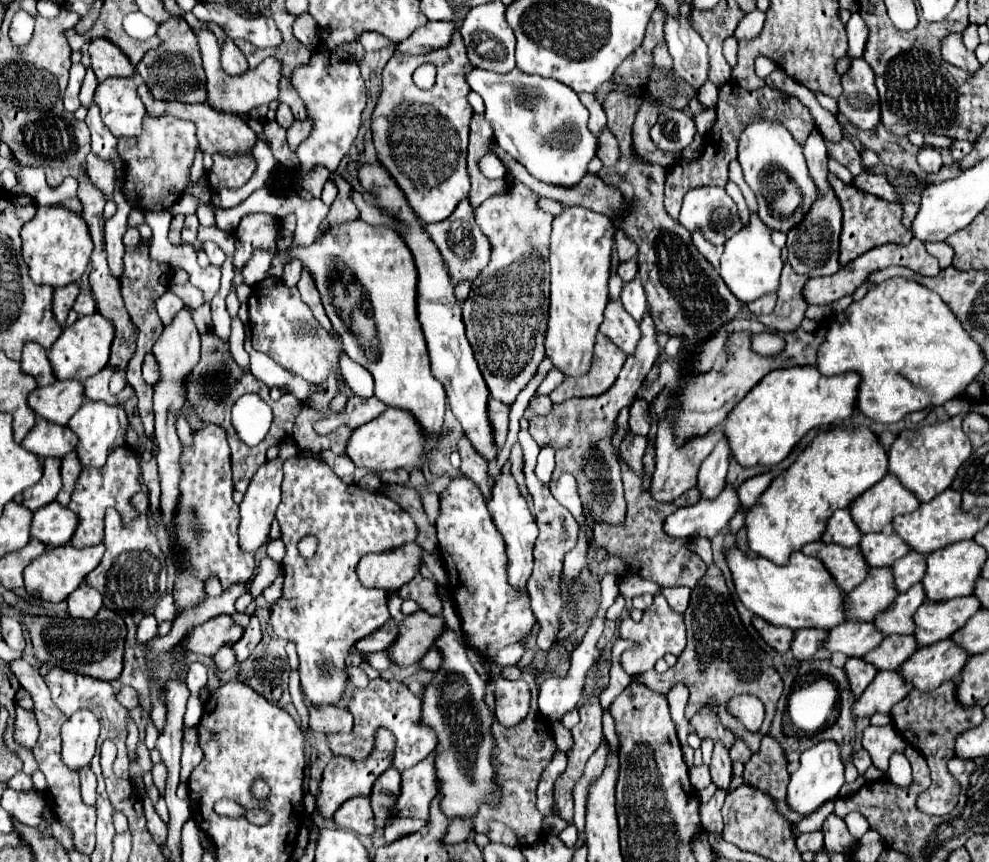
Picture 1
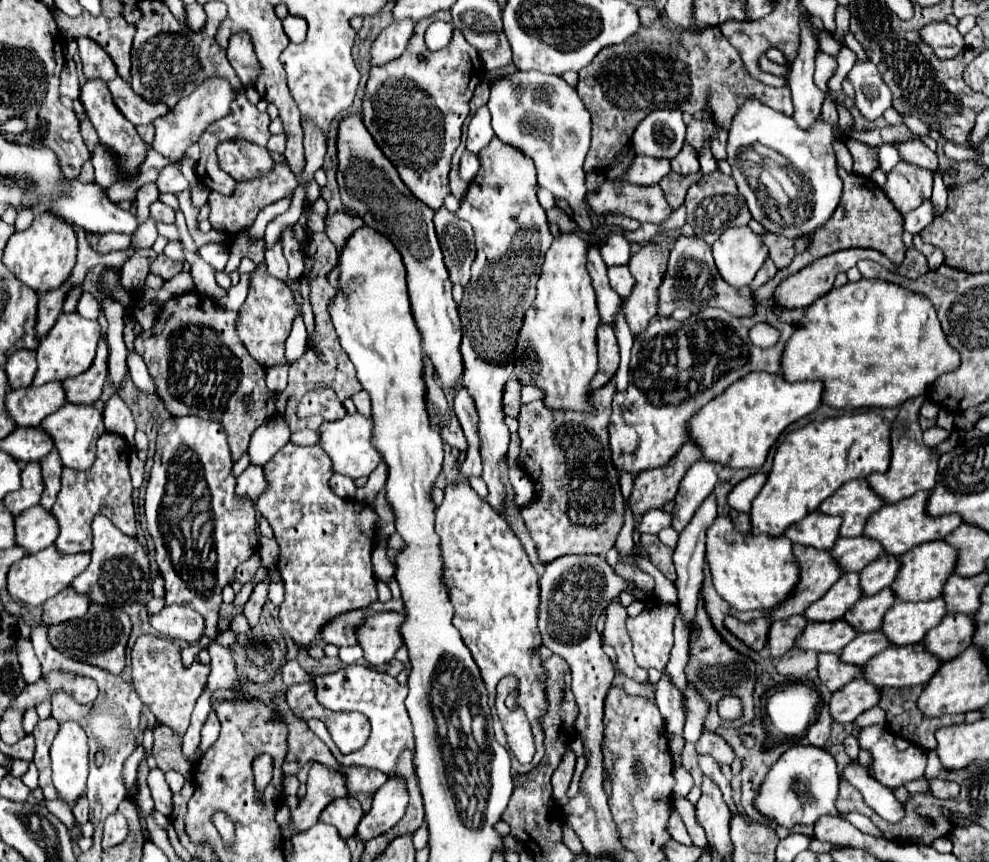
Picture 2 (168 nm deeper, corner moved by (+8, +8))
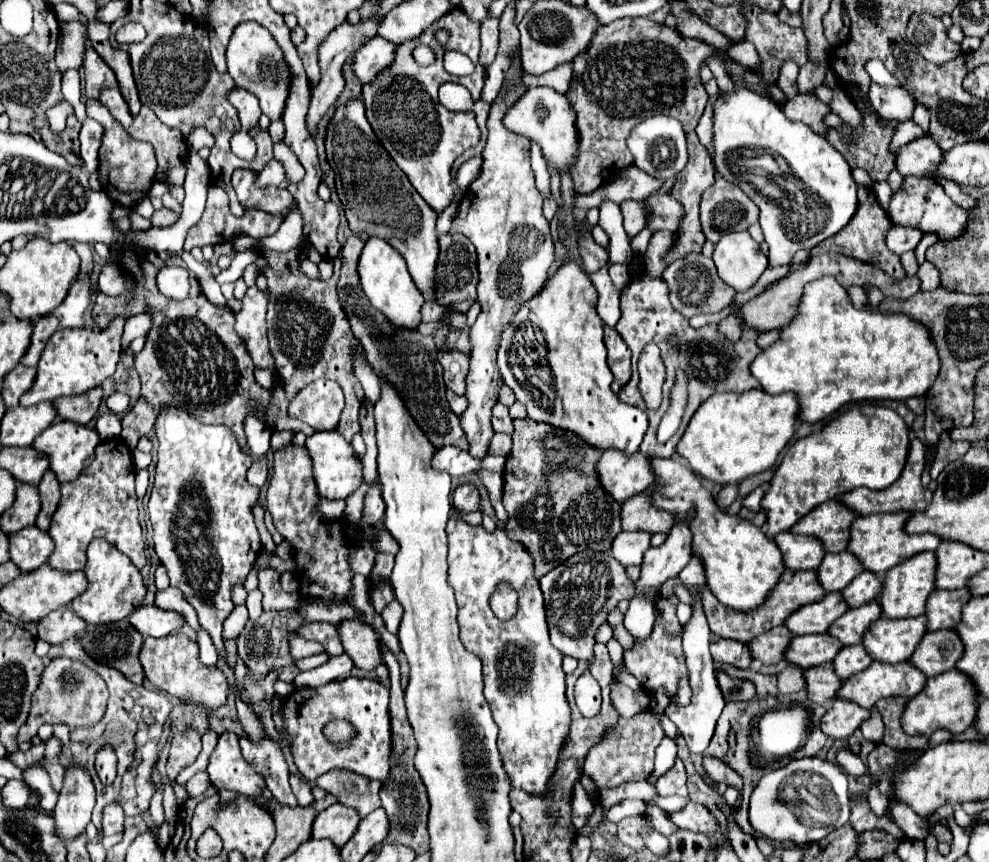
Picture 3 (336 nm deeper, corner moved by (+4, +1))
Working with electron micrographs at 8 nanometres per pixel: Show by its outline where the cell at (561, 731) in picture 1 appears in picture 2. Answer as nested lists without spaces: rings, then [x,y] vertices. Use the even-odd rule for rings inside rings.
[[[568,746],[562,763],[558,765],[558,769],[552,775],[552,787],[554,787],[552,795],[554,795],[554,799],[556,799],[556,803],[560,807],[564,807],[570,801],[566,797],[566,791],[570,787],[570,781],[572,781],[572,775],[574,775],[574,767],[576,767],[576,755],[570,751]]]

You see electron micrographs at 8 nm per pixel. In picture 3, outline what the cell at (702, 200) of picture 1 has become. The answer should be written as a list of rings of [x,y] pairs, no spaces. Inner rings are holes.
[[[722,176],[704,192],[700,202],[700,224],[704,236],[716,244],[728,232],[748,230],[758,222],[758,206]]]

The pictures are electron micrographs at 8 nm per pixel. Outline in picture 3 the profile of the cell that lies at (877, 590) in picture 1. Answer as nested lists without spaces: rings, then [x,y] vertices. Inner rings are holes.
[[[840,592],[826,594],[820,602],[802,606],[796,614],[792,614],[784,624],[790,628],[792,634],[816,634],[826,632],[830,624],[840,618],[848,610],[848,604],[844,604],[844,598]]]

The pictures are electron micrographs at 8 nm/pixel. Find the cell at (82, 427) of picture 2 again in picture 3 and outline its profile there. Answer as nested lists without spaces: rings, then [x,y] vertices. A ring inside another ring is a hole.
[[[58,420],[54,422],[50,428],[46,428],[36,440],[34,440],[34,448],[48,454],[50,456],[50,468],[52,472],[56,472],[60,482],[68,482],[68,480],[76,480],[80,476],[80,472],[92,464],[92,460],[96,458],[94,450],[100,444],[100,436],[96,432],[96,428],[90,426],[80,426],[80,424],[72,424],[70,420]]]

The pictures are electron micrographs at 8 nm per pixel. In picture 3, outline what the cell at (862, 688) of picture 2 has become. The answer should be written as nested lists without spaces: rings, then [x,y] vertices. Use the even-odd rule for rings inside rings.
[[[836,698],[832,708],[822,718],[822,732],[836,740],[846,740],[848,736],[854,734],[854,730],[860,728],[862,722],[870,718],[870,714],[872,710],[866,710],[854,702]]]

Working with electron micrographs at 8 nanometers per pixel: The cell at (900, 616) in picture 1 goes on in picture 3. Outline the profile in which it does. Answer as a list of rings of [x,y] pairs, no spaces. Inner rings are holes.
[[[868,602],[860,608],[850,608],[846,614],[842,614],[836,624],[828,628],[828,632],[838,638],[844,646],[850,644],[862,644],[864,632],[882,616],[882,608],[878,602]]]

